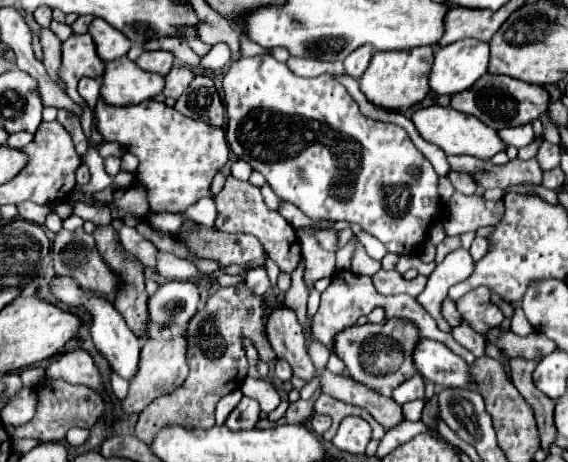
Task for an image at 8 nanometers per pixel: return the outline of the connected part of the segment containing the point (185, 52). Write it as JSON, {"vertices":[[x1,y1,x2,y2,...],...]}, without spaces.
{"vertices":[[177,37,155,39,151,43,145,43,143,49,147,49,147,51,157,51,157,49,171,51,175,55,175,59,179,59,183,65,189,65,189,67,197,67,201,61,201,57,195,55,195,51,183,39,177,39]]}

